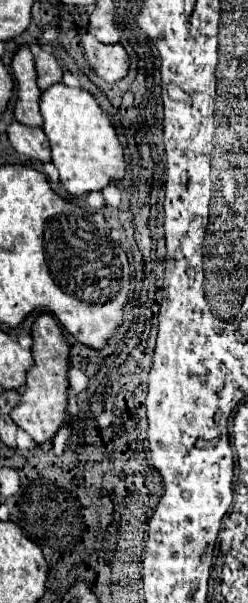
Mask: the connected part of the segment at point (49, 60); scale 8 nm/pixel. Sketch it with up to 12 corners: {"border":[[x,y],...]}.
{"border":[[29,45],[41,91],[61,83],[63,69],[39,45]]}

